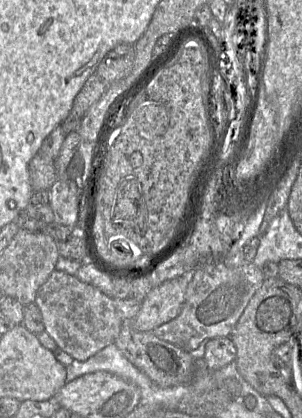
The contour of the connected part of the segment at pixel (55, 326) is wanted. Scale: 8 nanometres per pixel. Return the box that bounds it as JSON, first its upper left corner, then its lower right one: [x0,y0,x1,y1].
[34,270,123,361]

